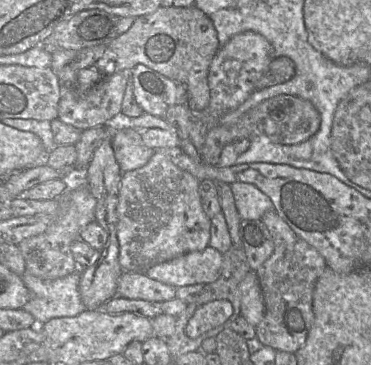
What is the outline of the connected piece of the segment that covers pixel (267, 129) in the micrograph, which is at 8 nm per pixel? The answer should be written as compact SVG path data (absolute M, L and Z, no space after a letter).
M278 95L251 108L232 124L209 126L202 148L202 161L217 165L221 152L227 144L244 138L251 140L254 136L267 136L271 141L282 145L299 144L312 137L320 125L320 113L310 101L294 95Z

